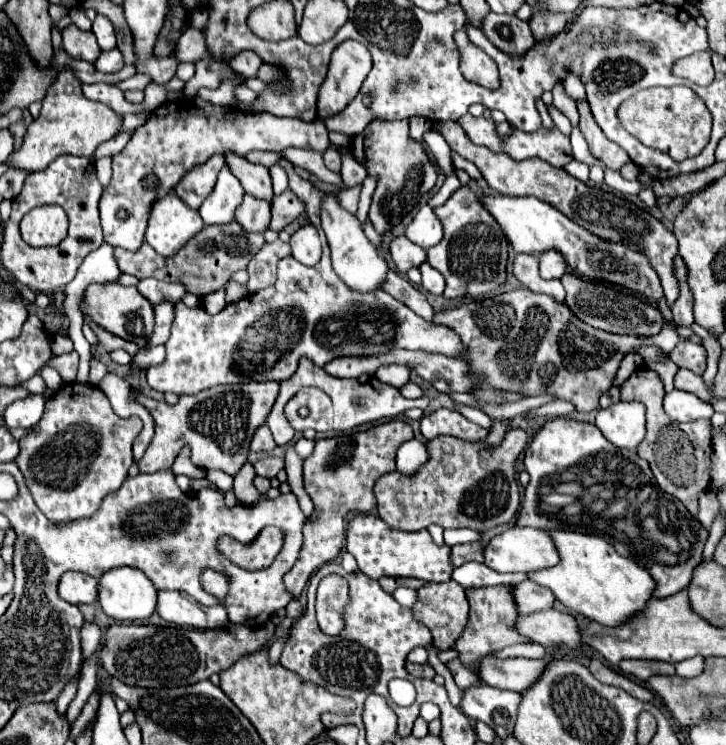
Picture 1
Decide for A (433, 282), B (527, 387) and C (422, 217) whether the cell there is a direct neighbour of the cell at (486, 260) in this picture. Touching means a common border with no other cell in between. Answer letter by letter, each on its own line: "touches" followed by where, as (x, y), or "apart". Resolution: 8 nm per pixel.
A: touches (440, 274)
B: touches (482, 296)
C: touches (442, 228)

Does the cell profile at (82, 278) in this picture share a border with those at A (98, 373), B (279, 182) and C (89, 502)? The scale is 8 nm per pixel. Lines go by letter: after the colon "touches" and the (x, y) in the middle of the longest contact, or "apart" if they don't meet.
A: touches (88, 370)
B: apart
C: touches (81, 382)

